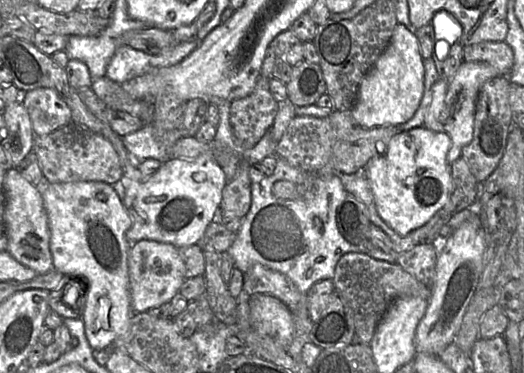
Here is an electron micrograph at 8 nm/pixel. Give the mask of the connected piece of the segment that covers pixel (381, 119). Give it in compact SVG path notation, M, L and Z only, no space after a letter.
M397 24L387 48L361 82L356 101L350 109L357 126L399 126L409 121L417 111L424 93L425 67L414 31Z

